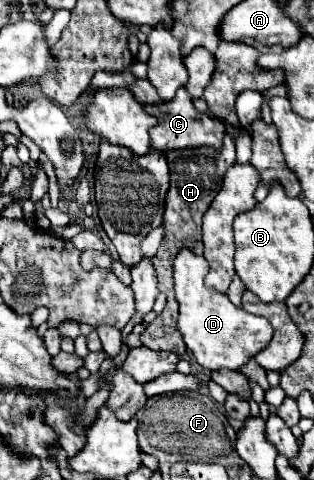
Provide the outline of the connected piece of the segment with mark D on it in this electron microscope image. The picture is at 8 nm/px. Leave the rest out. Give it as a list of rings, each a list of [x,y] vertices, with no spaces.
[[[180,249],[178,257],[174,259],[174,289],[176,299],[180,303],[180,317],[178,317],[178,329],[184,337],[186,347],[194,353],[196,361],[214,371],[214,369],[240,369],[250,357],[254,357],[260,349],[264,349],[272,339],[272,325],[258,315],[250,315],[248,311],[236,307],[230,303],[230,299],[224,293],[218,293],[204,285],[204,277],[208,273],[208,261],[202,255],[196,255],[192,249]]]

